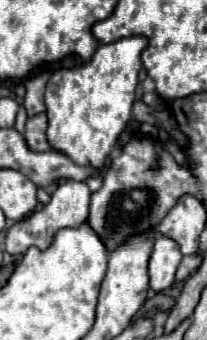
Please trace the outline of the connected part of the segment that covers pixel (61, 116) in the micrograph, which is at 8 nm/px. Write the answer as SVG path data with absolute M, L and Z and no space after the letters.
M127 37L119 39L109 45L99 45L95 55L91 57L89 63L77 67L77 69L55 69L47 81L45 89L45 107L47 107L47 117L49 117L49 127L47 127L47 141L51 149L61 151L73 163L77 165L87 165L93 169L103 169L119 133L125 129L127 121L131 119L131 107L135 101L135 87L137 87L137 77L141 69L141 51L147 47L145 37Z

